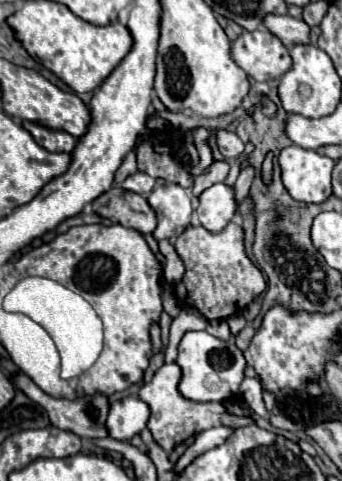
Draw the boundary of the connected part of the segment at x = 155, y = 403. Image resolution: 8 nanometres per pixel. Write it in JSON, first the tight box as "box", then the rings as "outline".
{"box":[137,363,253,453],"outline":[[[165,363],[163,367],[157,369],[157,373],[153,375],[153,379],[149,383],[145,383],[137,397],[141,401],[145,401],[149,405],[149,421],[147,427],[153,435],[153,439],[169,453],[175,445],[179,445],[181,441],[185,441],[189,435],[197,433],[197,431],[205,431],[209,427],[217,427],[217,425],[229,425],[229,427],[241,427],[241,425],[251,425],[253,421],[249,417],[235,417],[231,413],[225,411],[223,403],[195,403],[189,399],[183,399],[177,391],[177,383],[181,379],[181,369],[177,367],[177,363]]]}

